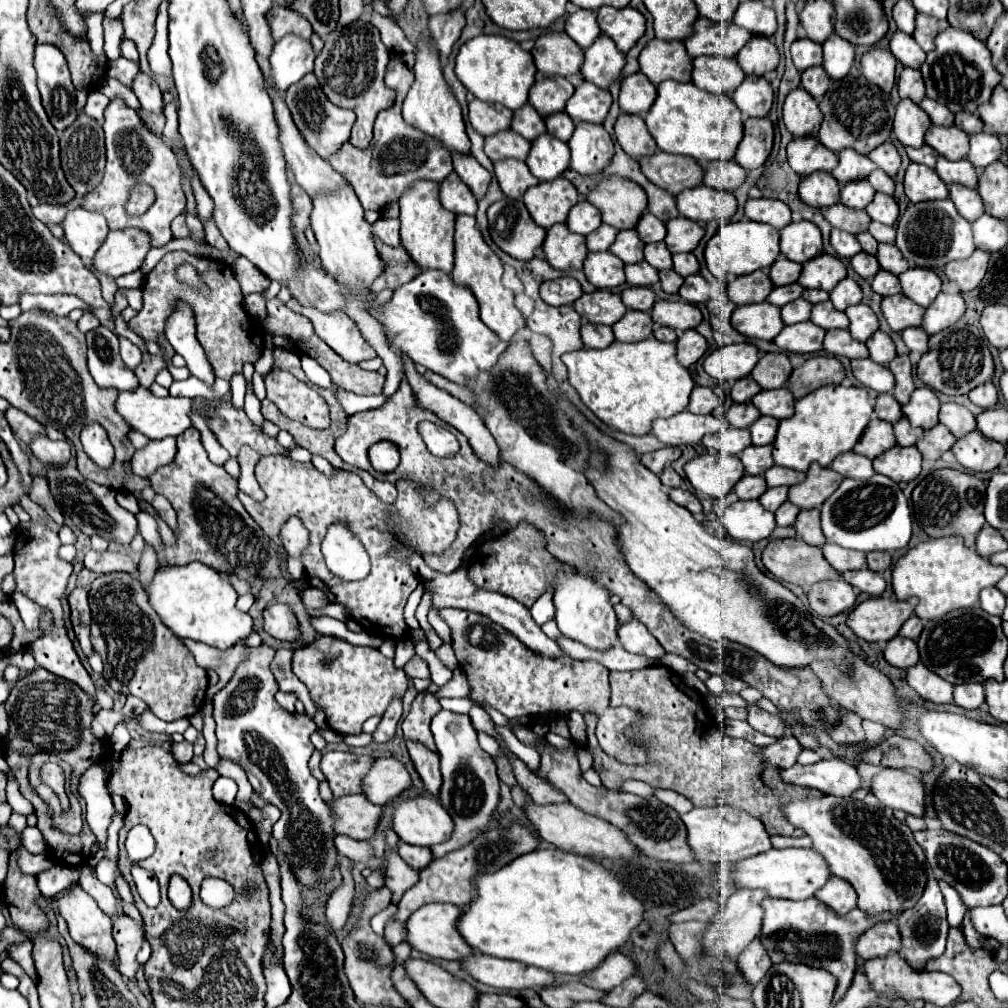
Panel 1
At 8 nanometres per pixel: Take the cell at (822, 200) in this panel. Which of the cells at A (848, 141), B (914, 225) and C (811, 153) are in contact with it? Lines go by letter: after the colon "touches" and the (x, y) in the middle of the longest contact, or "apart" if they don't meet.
A: apart
B: apart
C: touches (816, 171)

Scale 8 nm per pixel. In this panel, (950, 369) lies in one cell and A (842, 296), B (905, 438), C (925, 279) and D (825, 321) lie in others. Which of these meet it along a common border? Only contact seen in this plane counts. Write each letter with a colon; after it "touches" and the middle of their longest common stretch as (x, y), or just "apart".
A: apart
B: apart
C: apart
D: apart

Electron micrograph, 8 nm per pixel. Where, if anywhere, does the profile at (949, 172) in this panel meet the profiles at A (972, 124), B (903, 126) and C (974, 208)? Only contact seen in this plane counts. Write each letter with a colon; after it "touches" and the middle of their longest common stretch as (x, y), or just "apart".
A: apart
B: apart
C: touches (963, 185)

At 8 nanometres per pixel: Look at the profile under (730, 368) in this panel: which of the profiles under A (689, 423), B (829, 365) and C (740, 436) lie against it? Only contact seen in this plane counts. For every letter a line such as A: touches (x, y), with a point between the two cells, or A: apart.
A: apart
B: apart
C: apart

